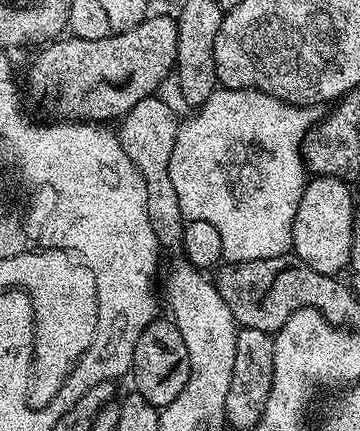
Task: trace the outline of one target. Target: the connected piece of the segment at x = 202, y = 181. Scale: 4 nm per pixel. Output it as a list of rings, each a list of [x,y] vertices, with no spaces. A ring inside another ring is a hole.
[[[217,89],[205,101],[205,105],[198,108],[187,120],[183,119],[176,129],[176,144],[173,145],[172,156],[168,161],[168,176],[170,177],[177,198],[180,202],[181,213],[184,220],[207,221],[213,225],[221,235],[222,258],[228,264],[244,263],[245,261],[261,261],[277,257],[278,255],[288,254],[292,250],[291,234],[293,233],[293,221],[297,213],[297,205],[301,201],[301,193],[305,186],[305,168],[303,166],[303,152],[301,144],[307,135],[307,130],[313,125],[312,108],[292,107],[288,103],[282,103],[279,99],[274,99],[272,95],[261,94],[259,91],[228,91]]]

